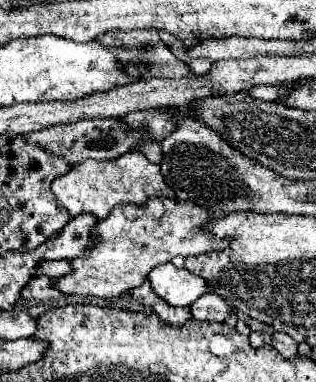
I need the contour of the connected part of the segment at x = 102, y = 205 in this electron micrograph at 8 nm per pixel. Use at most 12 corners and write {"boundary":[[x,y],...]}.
{"boundary":[[137,150],[89,160],[53,180],[71,218],[175,198]]}

